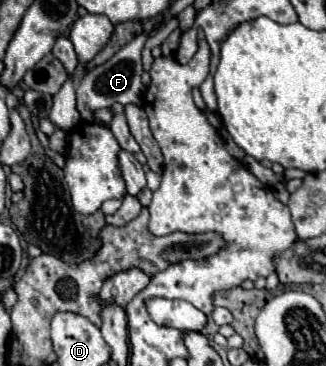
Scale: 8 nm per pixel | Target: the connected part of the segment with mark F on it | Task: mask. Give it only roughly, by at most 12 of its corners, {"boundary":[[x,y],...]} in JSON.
{"boundary":[[137,35],[107,63],[85,73],[77,111],[95,121],[103,107],[141,105],[141,51]]}

